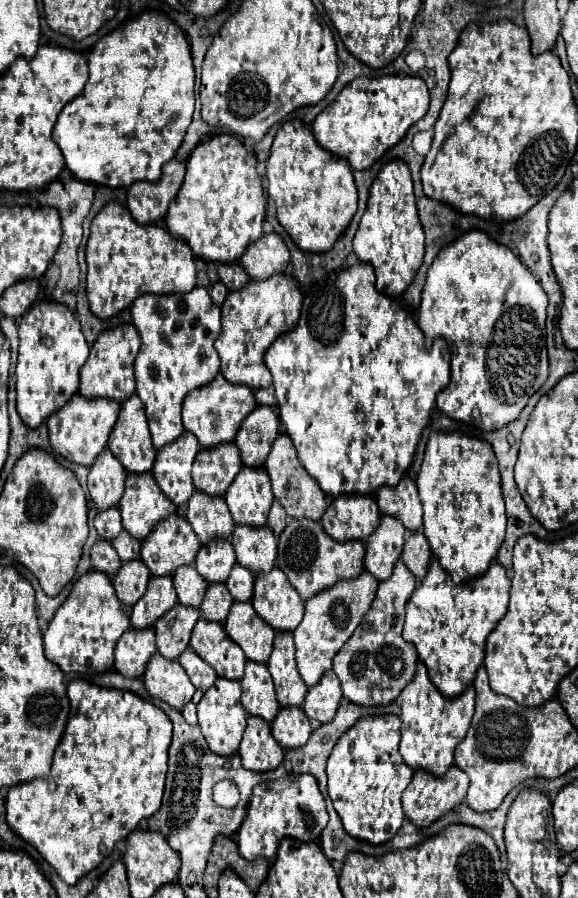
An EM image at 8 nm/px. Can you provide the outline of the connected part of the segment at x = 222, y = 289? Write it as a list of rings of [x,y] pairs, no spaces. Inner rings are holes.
[[[216,282],[216,284],[210,288],[210,296],[212,296],[212,300],[214,300],[216,306],[222,306],[226,294],[228,294],[228,288],[226,288],[222,282]]]

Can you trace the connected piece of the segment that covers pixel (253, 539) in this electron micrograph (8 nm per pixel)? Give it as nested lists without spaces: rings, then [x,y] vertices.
[[[268,526],[262,528],[234,528],[234,534],[230,538],[236,560],[244,568],[248,568],[254,574],[270,572],[276,564],[278,554],[278,540],[274,532],[270,532]]]

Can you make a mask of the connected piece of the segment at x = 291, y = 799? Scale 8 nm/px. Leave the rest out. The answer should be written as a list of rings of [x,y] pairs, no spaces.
[[[298,774],[278,778],[274,782],[262,782],[254,788],[246,820],[238,830],[238,848],[246,860],[256,860],[258,856],[274,860],[282,838],[314,842],[320,838],[326,824],[326,802],[318,790],[318,782],[314,780],[314,776]]]

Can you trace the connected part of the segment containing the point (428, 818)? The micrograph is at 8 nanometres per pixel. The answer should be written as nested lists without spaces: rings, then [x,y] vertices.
[[[452,766],[442,778],[434,778],[432,774],[418,770],[402,796],[404,814],[412,824],[416,824],[416,828],[426,828],[444,814],[448,814],[450,810],[454,810],[458,804],[462,804],[466,792],[468,792],[468,776],[462,774],[462,770],[456,766]]]

